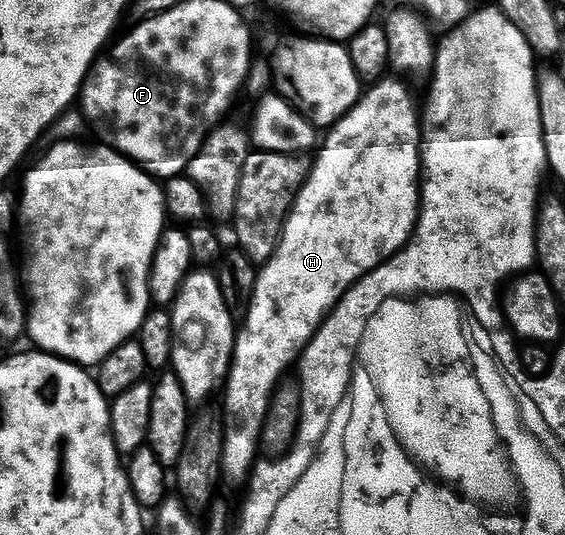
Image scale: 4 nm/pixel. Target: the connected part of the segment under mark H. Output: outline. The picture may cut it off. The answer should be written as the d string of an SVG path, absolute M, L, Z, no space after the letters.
M392 77L386 78L384 81L370 86L362 94L360 101L354 105L353 110L348 115L344 115L338 123L333 124L331 130L326 135L329 136L326 139L324 136L323 146L320 148L320 151L322 150L321 156L318 157L317 164L314 167L312 164L305 180L305 185L302 187L301 192L297 194L296 201L293 202L293 210L289 212L289 220L284 224L285 231L281 235L281 243L277 247L277 253L268 263L260 268L249 312L243 317L245 328L240 328L237 331L237 342L233 344L233 365L229 368L229 378L227 380L229 396L225 399L225 411L223 410L227 426L225 429L223 461L221 462L224 474L228 478L229 475L233 479L242 479L242 481L250 478L251 472L259 459L257 447L259 451L259 448L262 446L261 434L263 433L265 418L269 412L269 401L275 388L282 382L283 376L281 374L293 362L293 366L298 362L299 356L308 347L321 324L329 318L330 311L344 299L345 292L349 288L354 287L364 275L371 274L374 269L393 258L398 251L402 251L406 243L413 238L413 233L417 226L421 209L421 188L423 186L423 119L419 114L419 103L417 107L412 93L403 84L396 83Z

